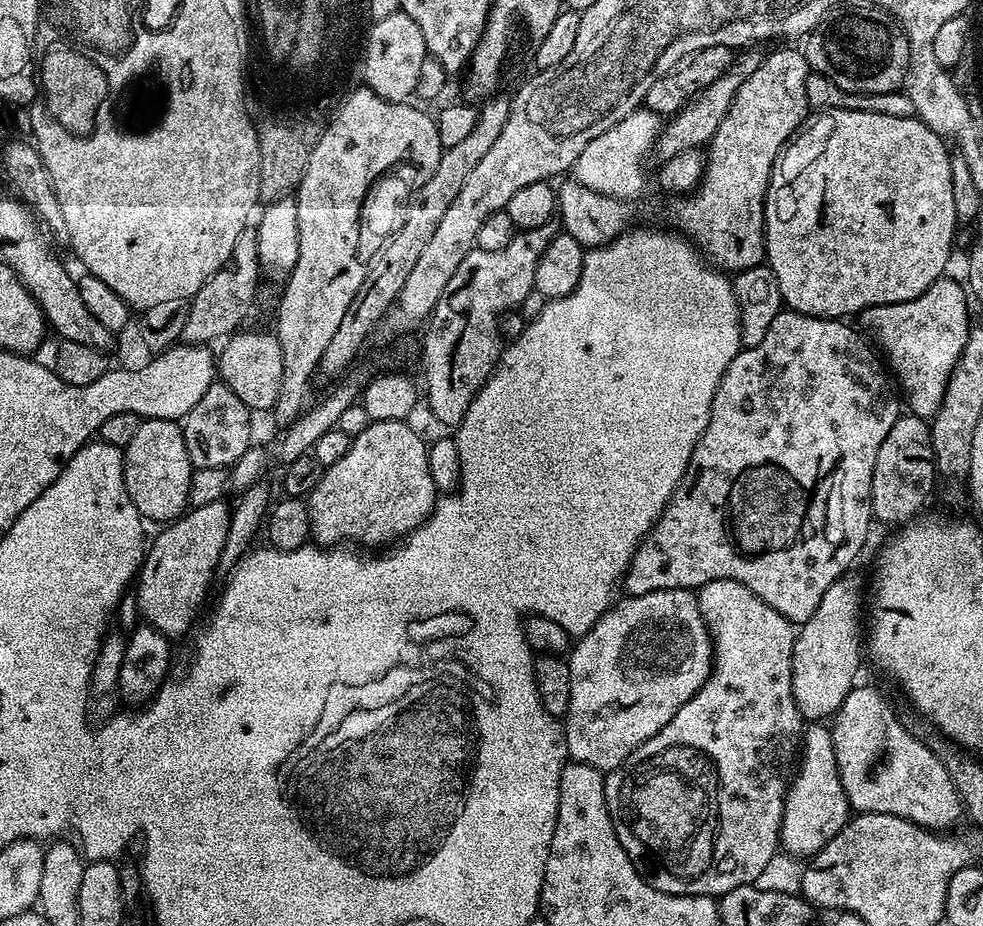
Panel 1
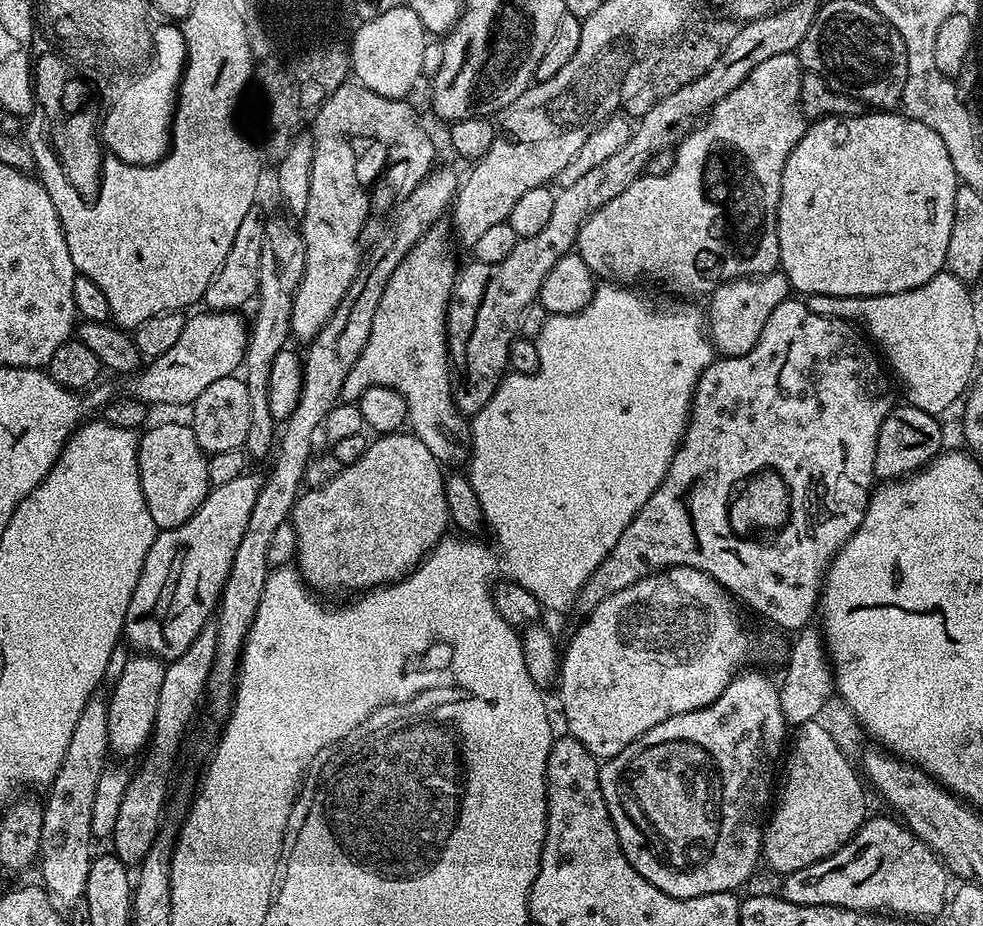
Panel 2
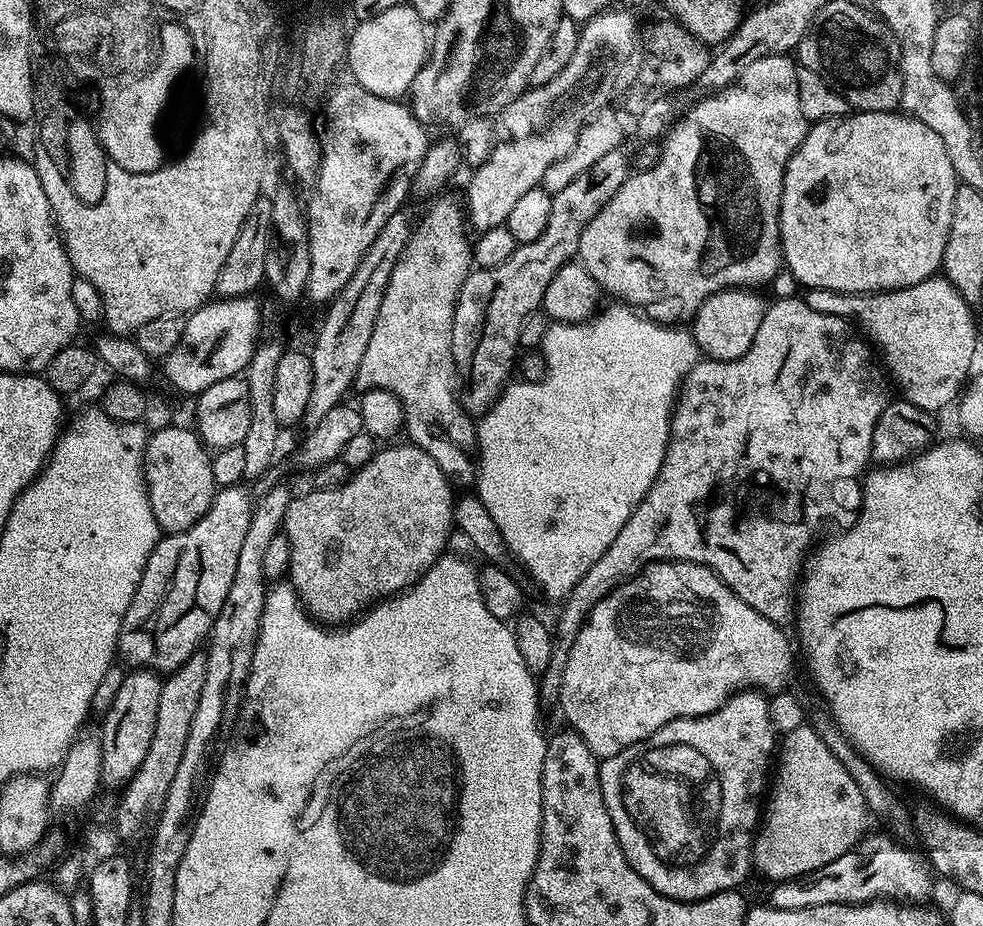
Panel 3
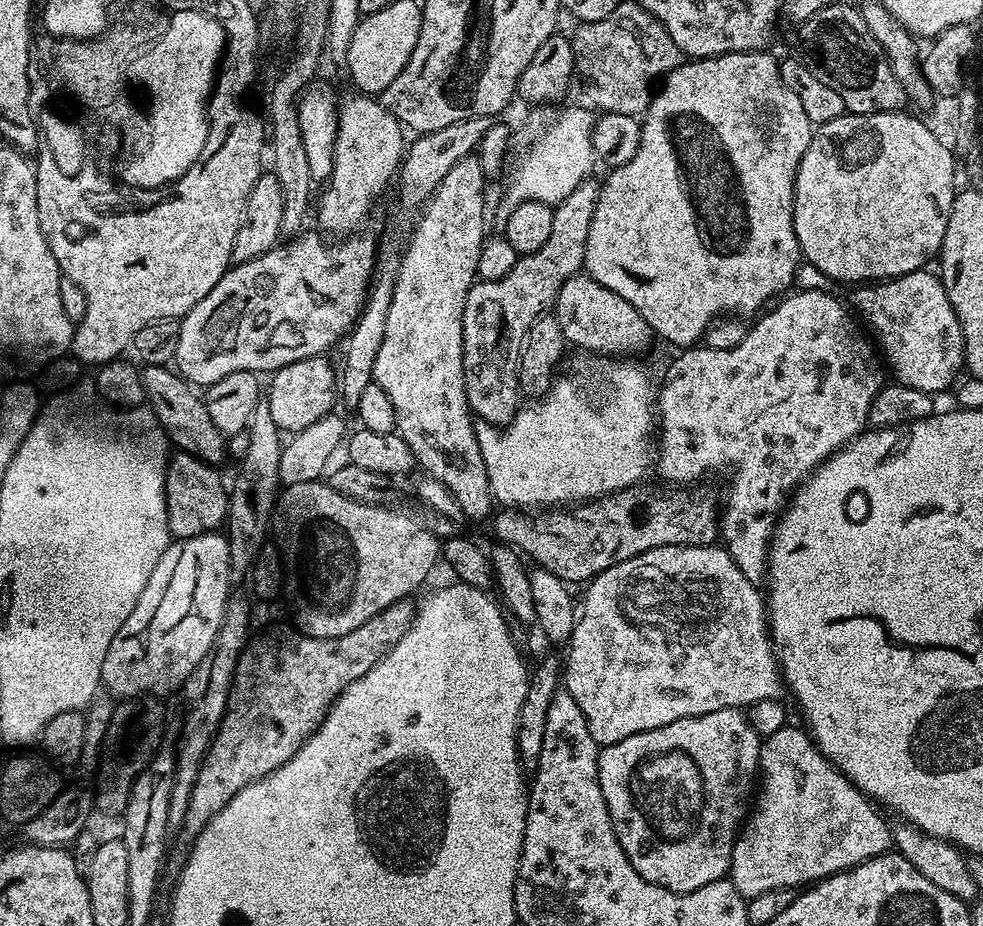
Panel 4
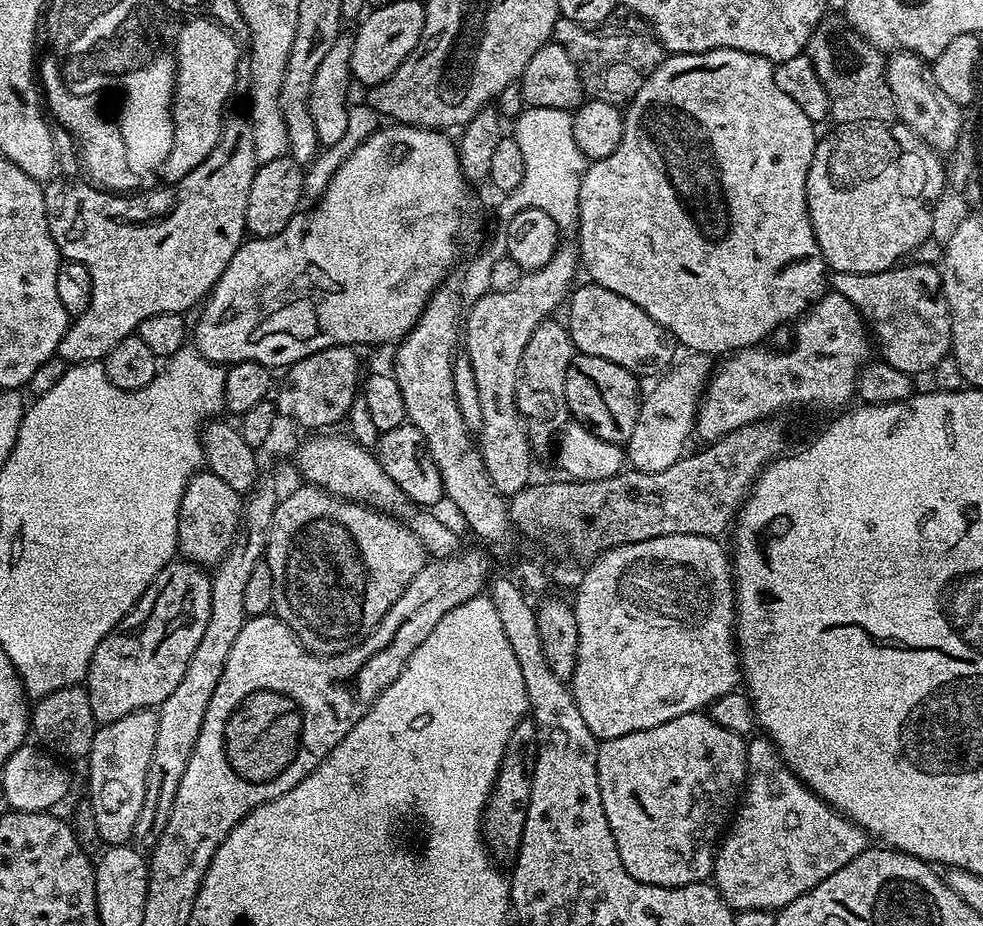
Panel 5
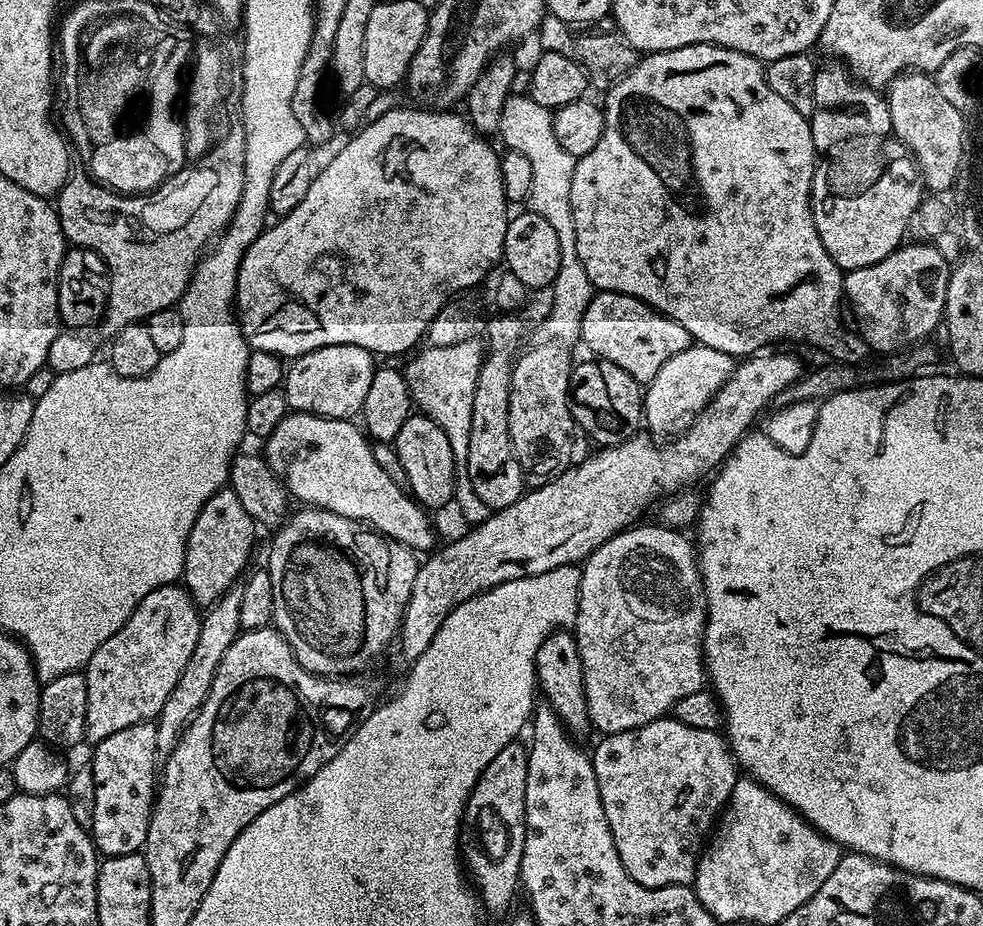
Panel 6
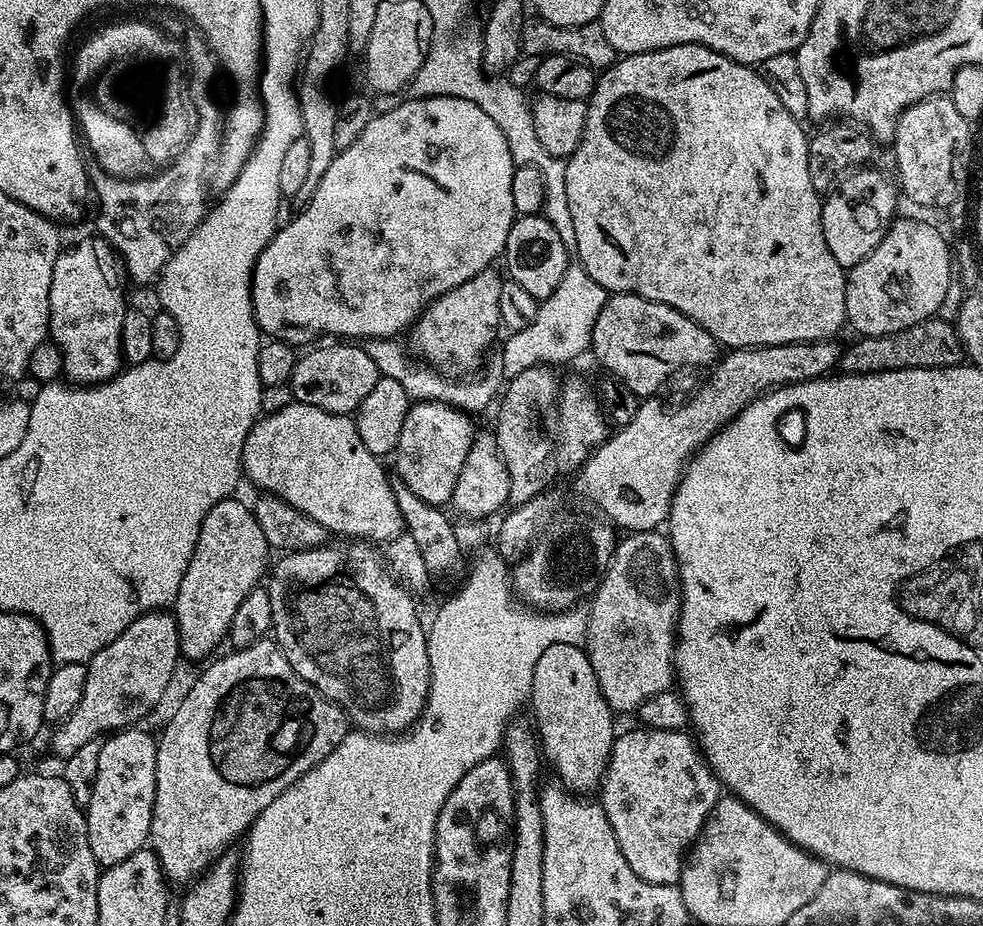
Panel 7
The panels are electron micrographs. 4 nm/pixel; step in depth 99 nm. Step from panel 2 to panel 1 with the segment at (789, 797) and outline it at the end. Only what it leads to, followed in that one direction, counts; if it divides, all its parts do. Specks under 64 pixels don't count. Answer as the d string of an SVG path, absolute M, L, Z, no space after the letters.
M809 723L802 732L798 767L784 796L780 848L792 857L811 858L824 849L826 842L830 842L830 838L834 838L834 834L838 834L849 819L848 799L838 774L831 731L823 723Z

